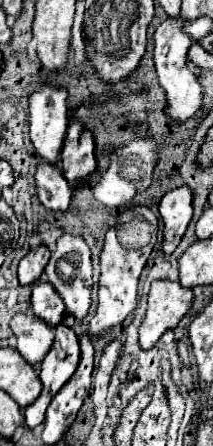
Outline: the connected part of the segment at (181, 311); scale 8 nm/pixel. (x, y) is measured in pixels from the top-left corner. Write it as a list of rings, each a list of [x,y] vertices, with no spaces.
[[[168,279],[152,281],[148,293],[148,309],[138,329],[140,347],[152,349],[168,329],[174,329],[180,323],[180,319],[188,313],[190,307],[192,307],[190,289]]]

